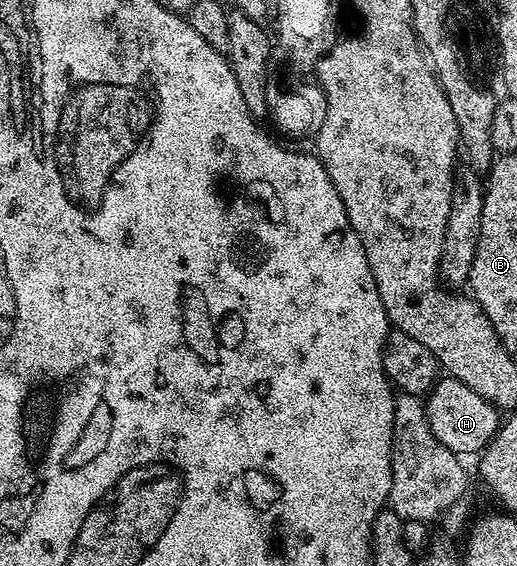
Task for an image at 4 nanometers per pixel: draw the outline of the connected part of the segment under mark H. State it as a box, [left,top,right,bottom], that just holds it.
[425,375,501,455]

